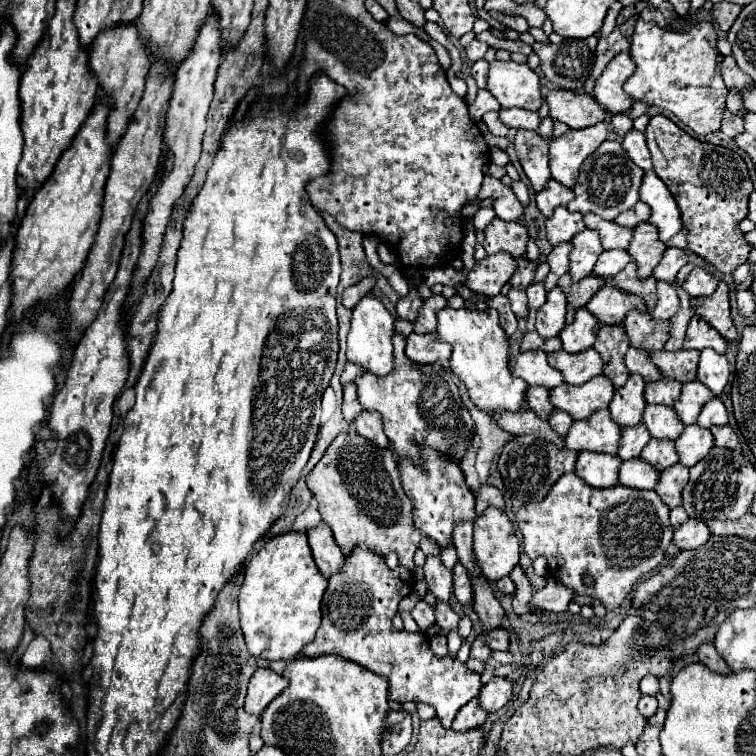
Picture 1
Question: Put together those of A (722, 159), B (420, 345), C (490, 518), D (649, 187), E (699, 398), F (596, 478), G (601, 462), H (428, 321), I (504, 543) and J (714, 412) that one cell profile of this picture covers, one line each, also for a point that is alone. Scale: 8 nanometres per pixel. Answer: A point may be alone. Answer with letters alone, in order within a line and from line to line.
A
B
C I
D
E
F G
H
J

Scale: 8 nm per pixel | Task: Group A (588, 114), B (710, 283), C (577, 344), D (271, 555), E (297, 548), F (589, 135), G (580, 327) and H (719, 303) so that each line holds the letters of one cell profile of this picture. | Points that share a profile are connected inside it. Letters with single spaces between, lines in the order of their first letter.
A
B
C G
D E
F
H

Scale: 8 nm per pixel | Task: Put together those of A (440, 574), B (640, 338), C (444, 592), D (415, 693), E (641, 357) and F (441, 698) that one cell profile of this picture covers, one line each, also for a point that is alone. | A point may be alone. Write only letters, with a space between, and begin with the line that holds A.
A C
B
D F
E

